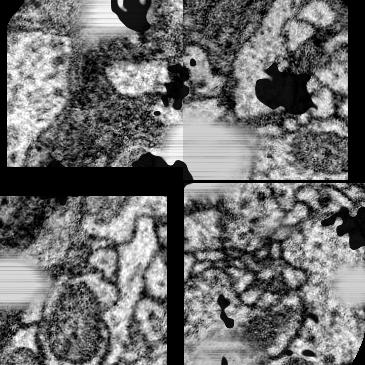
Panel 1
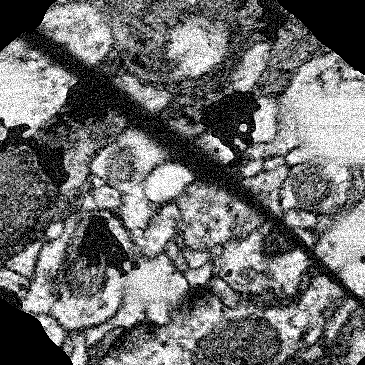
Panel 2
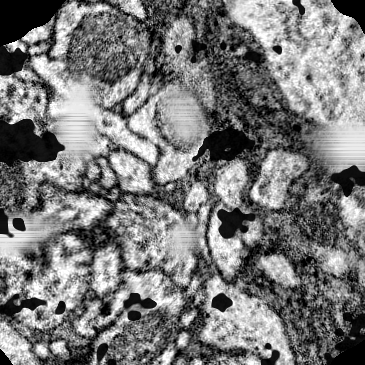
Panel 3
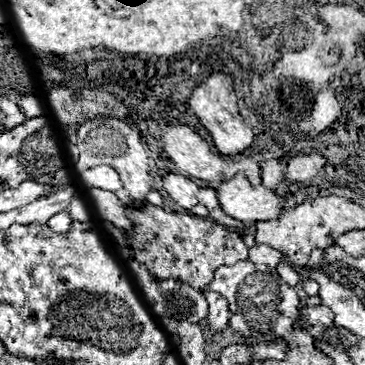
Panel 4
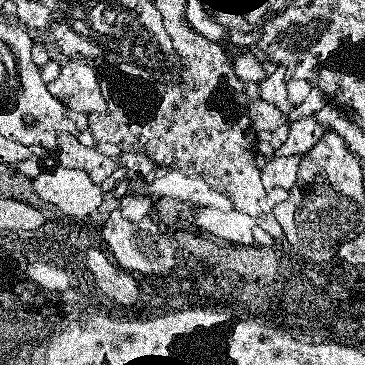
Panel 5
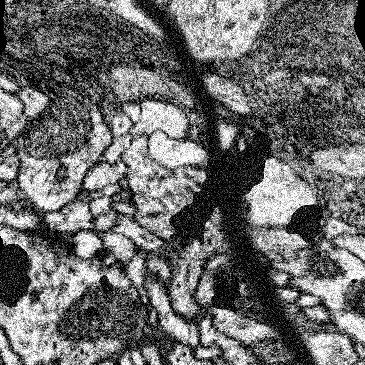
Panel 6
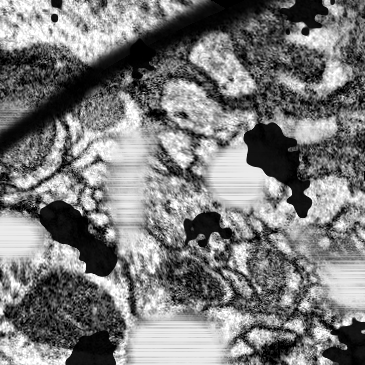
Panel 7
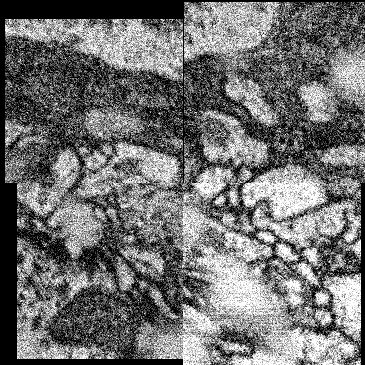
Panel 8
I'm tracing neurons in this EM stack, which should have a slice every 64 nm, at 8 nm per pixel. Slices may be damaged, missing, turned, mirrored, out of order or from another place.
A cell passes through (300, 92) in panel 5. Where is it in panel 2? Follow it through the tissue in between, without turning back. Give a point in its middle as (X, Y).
(157, 311)

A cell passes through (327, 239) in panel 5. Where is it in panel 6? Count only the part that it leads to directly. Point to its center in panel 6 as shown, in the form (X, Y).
(59, 151)

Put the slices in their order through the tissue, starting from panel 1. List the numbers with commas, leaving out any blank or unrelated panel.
1, 3, 4, 7, 2, 8, 6, 5

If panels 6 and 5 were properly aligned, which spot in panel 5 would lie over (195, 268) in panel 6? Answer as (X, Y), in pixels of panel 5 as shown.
(202, 81)

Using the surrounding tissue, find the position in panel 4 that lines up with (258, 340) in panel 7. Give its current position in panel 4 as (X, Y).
(234, 361)

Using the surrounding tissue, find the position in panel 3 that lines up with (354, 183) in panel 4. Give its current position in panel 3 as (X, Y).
(308, 335)

